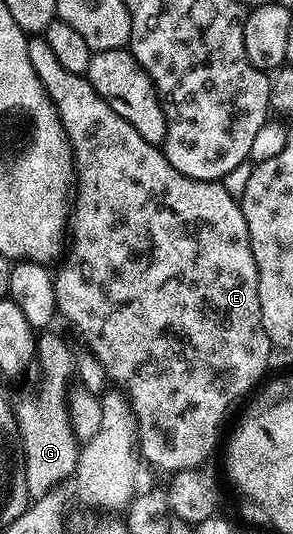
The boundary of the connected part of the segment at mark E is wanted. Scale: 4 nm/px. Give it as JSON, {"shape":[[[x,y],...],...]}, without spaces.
{"shape":[[[33,35],[29,37],[27,43],[27,56],[31,59],[31,67],[35,67],[35,75],[39,75],[39,83],[43,83],[43,87],[47,91],[47,95],[53,100],[53,105],[57,108],[57,114],[61,117],[61,122],[65,127],[65,133],[69,136],[70,144],[73,147],[75,156],[75,167],[79,172],[79,182],[75,193],[75,210],[72,212],[71,223],[71,246],[67,253],[70,257],[67,265],[59,272],[56,272],[53,286],[55,287],[55,299],[57,300],[57,312],[63,318],[66,317],[71,324],[77,328],[82,339],[85,340],[84,348],[88,352],[93,353],[99,359],[99,363],[104,367],[106,374],[110,378],[113,377],[119,381],[121,386],[127,392],[127,399],[133,407],[134,416],[137,418],[137,429],[139,436],[139,453],[142,458],[145,457],[157,469],[162,469],[165,475],[172,475],[183,471],[184,469],[196,469],[206,464],[205,460],[213,453],[213,448],[217,445],[217,436],[220,435],[221,420],[225,417],[225,412],[240,399],[244,393],[249,393],[257,385],[257,380],[268,370],[267,355],[271,351],[273,344],[269,342],[267,331],[263,327],[263,315],[259,311],[259,271],[255,267],[255,255],[251,251],[251,239],[247,231],[247,219],[243,219],[243,211],[241,210],[238,198],[233,197],[226,191],[221,181],[192,181],[187,175],[183,175],[179,171],[175,171],[175,167],[171,167],[171,163],[167,163],[164,152],[158,146],[147,143],[147,139],[143,139],[143,135],[139,135],[139,131],[135,131],[135,127],[131,127],[131,123],[127,123],[127,119],[123,119],[119,115],[115,115],[115,111],[111,111],[111,107],[103,98],[95,91],[95,87],[91,87],[88,76],[72,73],[67,71],[59,63],[59,59],[55,59],[55,51],[51,51],[51,47],[45,41],[44,36]]]}

